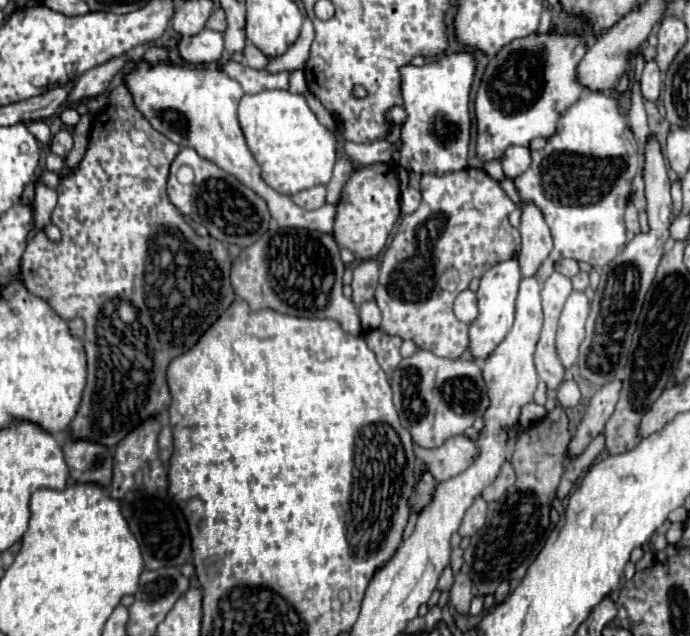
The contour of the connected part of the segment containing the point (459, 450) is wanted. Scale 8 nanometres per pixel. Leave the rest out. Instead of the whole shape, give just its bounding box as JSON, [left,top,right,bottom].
[414,434,478,482]

